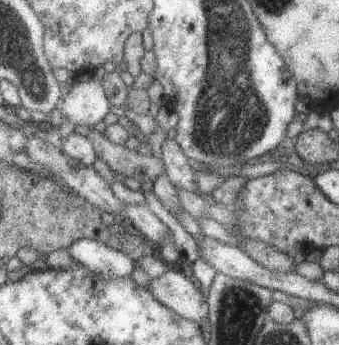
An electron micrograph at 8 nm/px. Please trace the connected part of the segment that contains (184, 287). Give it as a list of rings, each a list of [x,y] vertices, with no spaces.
[[[170,268],[165,274],[152,279],[147,288],[160,303],[172,308],[182,317],[198,323],[207,318],[210,325],[207,298],[200,285],[184,270],[174,271]]]

